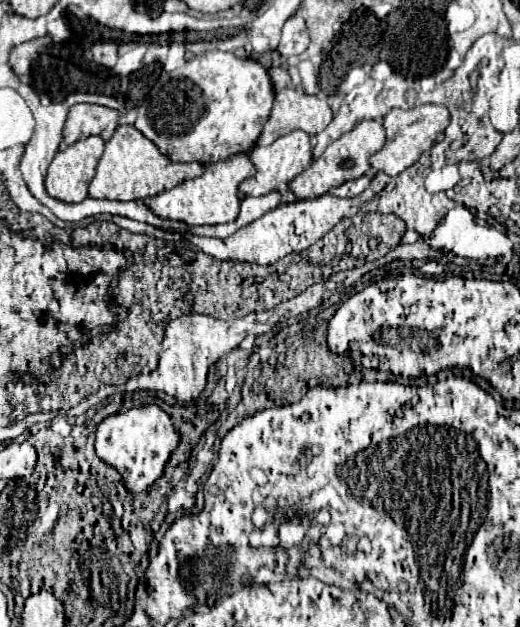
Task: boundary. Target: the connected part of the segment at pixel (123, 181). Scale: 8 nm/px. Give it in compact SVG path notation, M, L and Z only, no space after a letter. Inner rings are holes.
M119 125L113 137L105 143L105 153L97 165L97 173L89 185L89 195L95 199L115 199L115 201L133 201L133 199L151 199L161 191L167 191L185 179L195 179L203 173L201 163L173 163L163 155L153 141L149 141L133 125Z

